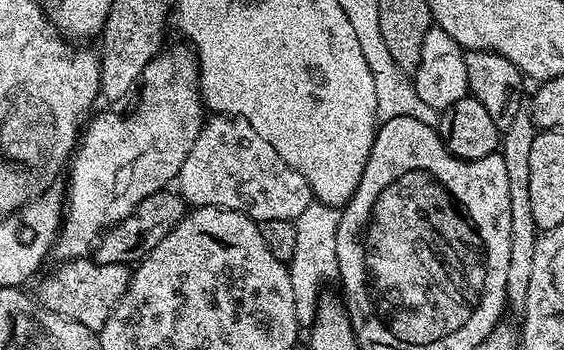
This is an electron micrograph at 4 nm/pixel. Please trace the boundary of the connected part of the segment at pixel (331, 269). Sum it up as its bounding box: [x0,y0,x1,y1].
[287,200,341,328]

